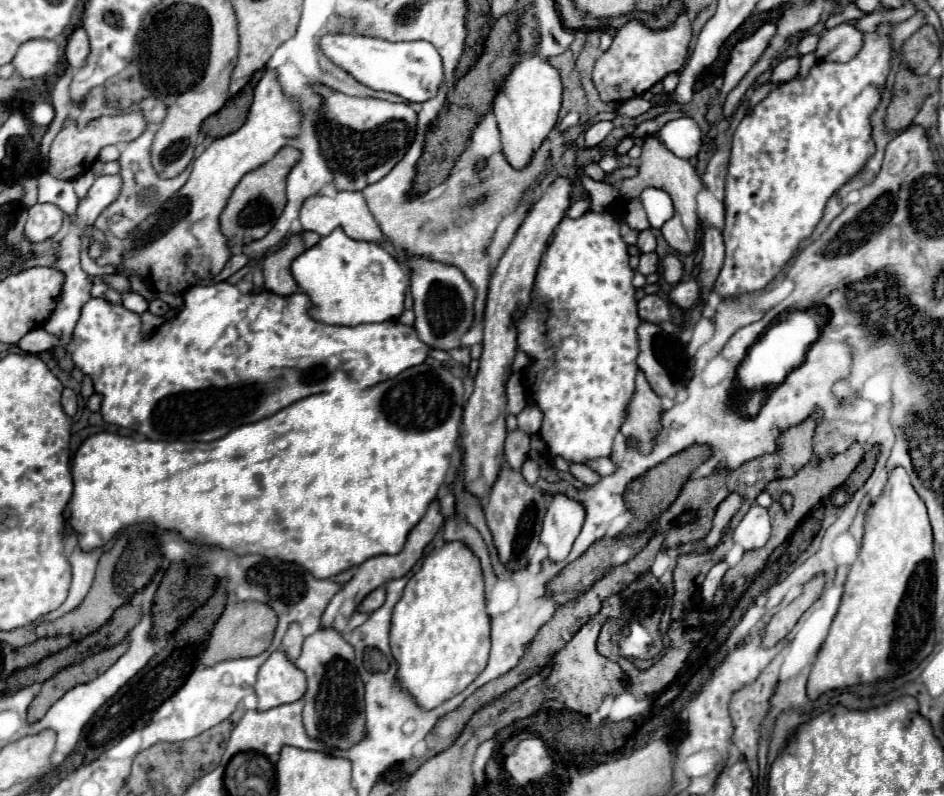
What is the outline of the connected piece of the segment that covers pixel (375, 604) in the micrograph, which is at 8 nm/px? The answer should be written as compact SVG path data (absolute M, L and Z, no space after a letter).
M378 587L378 589L374 589L372 593L368 593L368 595L364 597L364 601L358 605L358 611L362 611L362 613L372 613L372 611L376 611L378 607L382 607L384 599L386 599L384 587Z

